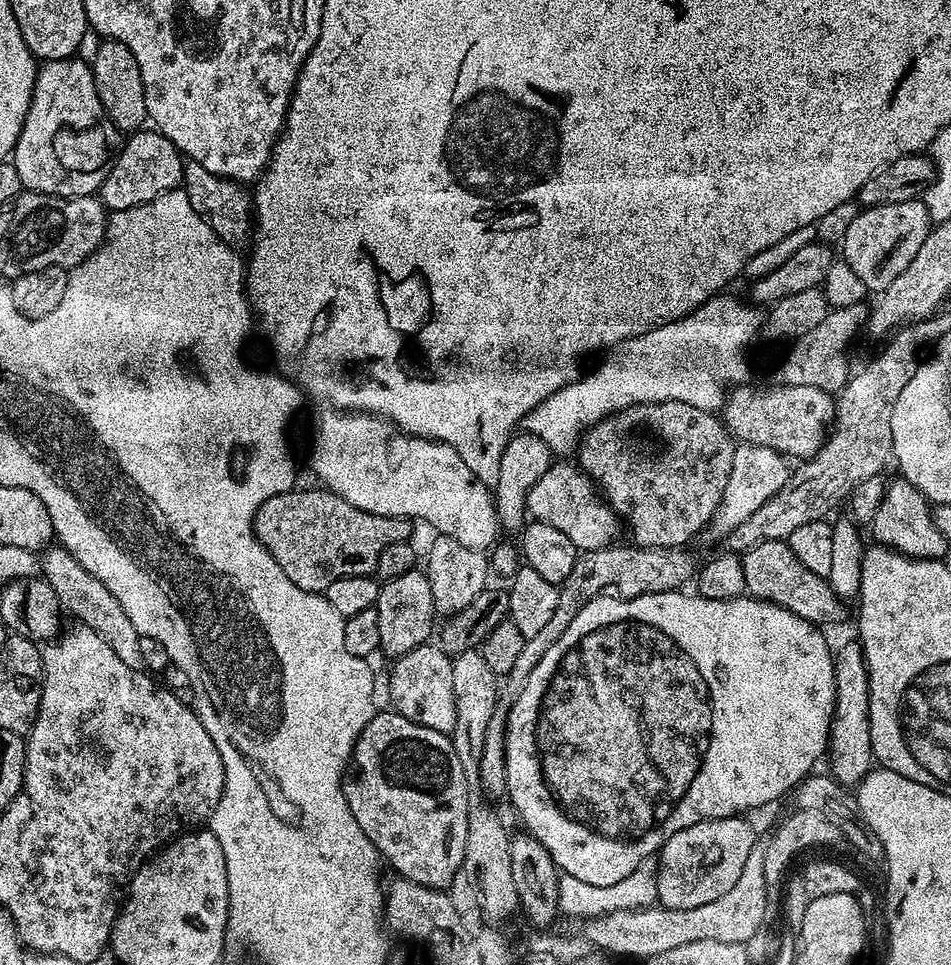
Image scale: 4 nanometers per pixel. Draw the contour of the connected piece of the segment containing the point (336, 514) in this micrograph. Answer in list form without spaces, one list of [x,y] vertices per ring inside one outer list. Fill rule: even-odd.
[[[323,486],[315,487],[305,492],[293,490],[278,494],[256,512],[256,537],[294,586],[322,594],[330,582],[338,582],[338,578],[372,576],[382,552],[391,543],[413,539],[411,519],[370,514],[358,506],[350,506],[350,502]]]

